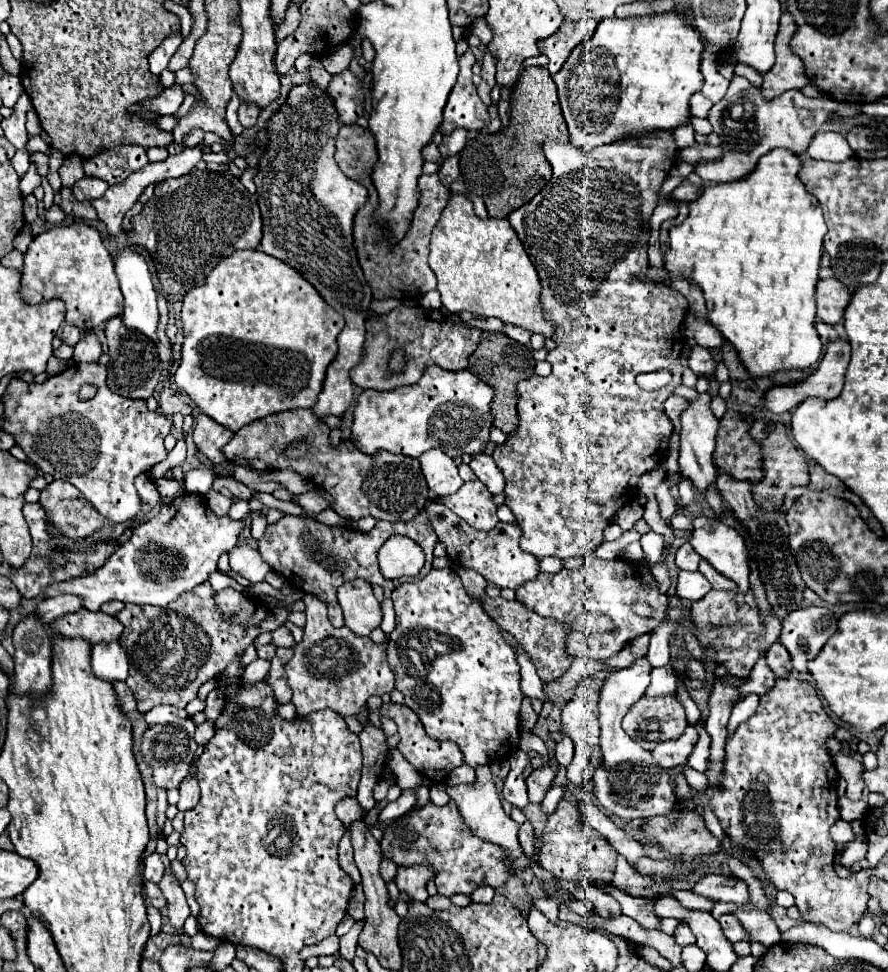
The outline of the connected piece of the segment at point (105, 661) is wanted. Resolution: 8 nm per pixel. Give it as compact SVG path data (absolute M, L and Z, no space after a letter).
M117 640L115 642L99 642L93 646L91 666L93 666L95 676L109 680L109 682L117 682L117 680L127 678L129 660Z

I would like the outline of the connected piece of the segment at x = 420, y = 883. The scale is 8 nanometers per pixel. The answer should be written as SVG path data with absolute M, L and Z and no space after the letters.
M401 866L401 868L397 868L395 882L397 882L399 890L407 892L413 900L425 902L429 898L425 886L433 878L435 878L433 866Z

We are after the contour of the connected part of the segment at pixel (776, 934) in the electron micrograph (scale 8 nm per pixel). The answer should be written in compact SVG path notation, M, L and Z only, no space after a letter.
M737 910L735 914L743 922L751 940L759 940L763 946L773 946L781 942L781 932L777 930L777 924L771 914L759 910Z

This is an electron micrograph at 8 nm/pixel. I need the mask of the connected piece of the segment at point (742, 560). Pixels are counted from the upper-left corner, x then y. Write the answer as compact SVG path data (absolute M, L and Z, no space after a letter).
M699 516L693 520L693 534L689 538L691 546L695 548L695 552L707 560L719 574L723 574L725 578L731 578L737 588L741 592L749 590L749 552L747 552L747 546L745 546L745 538L731 526L715 520L715 518L705 518L705 516Z

